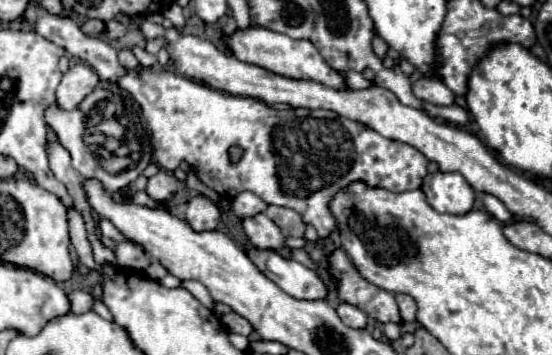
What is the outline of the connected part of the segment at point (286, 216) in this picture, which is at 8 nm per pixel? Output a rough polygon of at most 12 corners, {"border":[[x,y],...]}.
{"border":[[267,206],[265,214],[285,236],[303,236],[305,222],[295,210]]}

